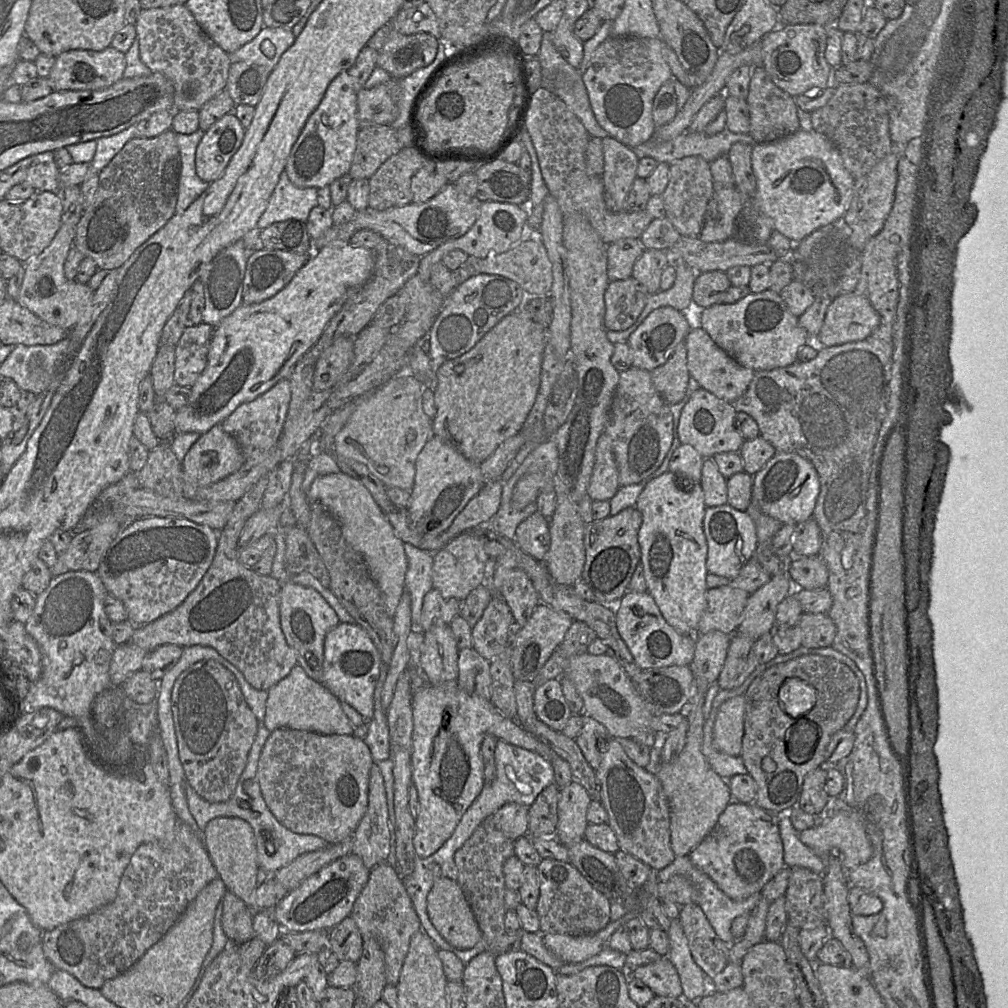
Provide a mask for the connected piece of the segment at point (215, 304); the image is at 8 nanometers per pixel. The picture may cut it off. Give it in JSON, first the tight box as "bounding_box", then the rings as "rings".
{"bounding_box":[199,239,248,326],"rings":[[[242,239],[219,251],[202,270],[199,280],[203,284],[205,307],[202,322],[217,326],[242,303],[243,278],[248,259],[248,253]]]}

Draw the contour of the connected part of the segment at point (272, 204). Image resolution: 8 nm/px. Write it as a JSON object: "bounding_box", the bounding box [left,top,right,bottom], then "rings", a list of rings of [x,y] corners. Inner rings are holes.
{"bounding_box":[256,170,318,230],"rings":[[[284,170],[279,176],[279,181],[256,228],[263,230],[273,223],[287,220],[306,223],[311,210],[318,205],[317,191],[317,188],[296,187]]]}

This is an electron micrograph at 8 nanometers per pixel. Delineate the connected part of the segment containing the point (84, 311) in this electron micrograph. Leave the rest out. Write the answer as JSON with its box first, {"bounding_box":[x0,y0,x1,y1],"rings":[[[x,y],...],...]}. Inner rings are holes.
{"bounding_box":[16,214,94,330],"rings":[[[63,214],[61,226],[51,243],[40,254],[23,263],[25,274],[16,300],[41,320],[65,330],[71,330],[92,315],[94,291],[87,283],[69,280],[64,274],[64,263],[74,243],[77,223]]]}

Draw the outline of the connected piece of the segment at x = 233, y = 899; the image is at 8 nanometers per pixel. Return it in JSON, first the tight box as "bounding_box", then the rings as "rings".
{"bounding_box":[221,890,253,946],"rings":[[[228,890],[224,894],[222,904],[221,924],[229,941],[239,946],[253,938],[253,911]]]}

